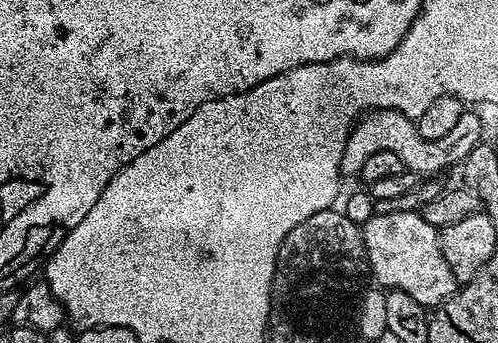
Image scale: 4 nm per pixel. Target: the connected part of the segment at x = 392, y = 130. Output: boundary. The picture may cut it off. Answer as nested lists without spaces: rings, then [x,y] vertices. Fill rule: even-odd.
[[[375,110],[366,113],[350,132],[347,144],[343,148],[341,173],[345,176],[360,175],[363,164],[367,164],[369,157],[375,156],[375,152],[390,150],[403,160],[406,171],[418,176],[437,176],[440,170],[447,169],[452,162],[453,165],[460,163],[465,151],[475,148],[482,138],[481,118],[472,112],[461,114],[455,128],[451,128],[447,136],[439,136],[439,140],[429,142],[417,130],[414,119],[400,114],[398,110]]]

